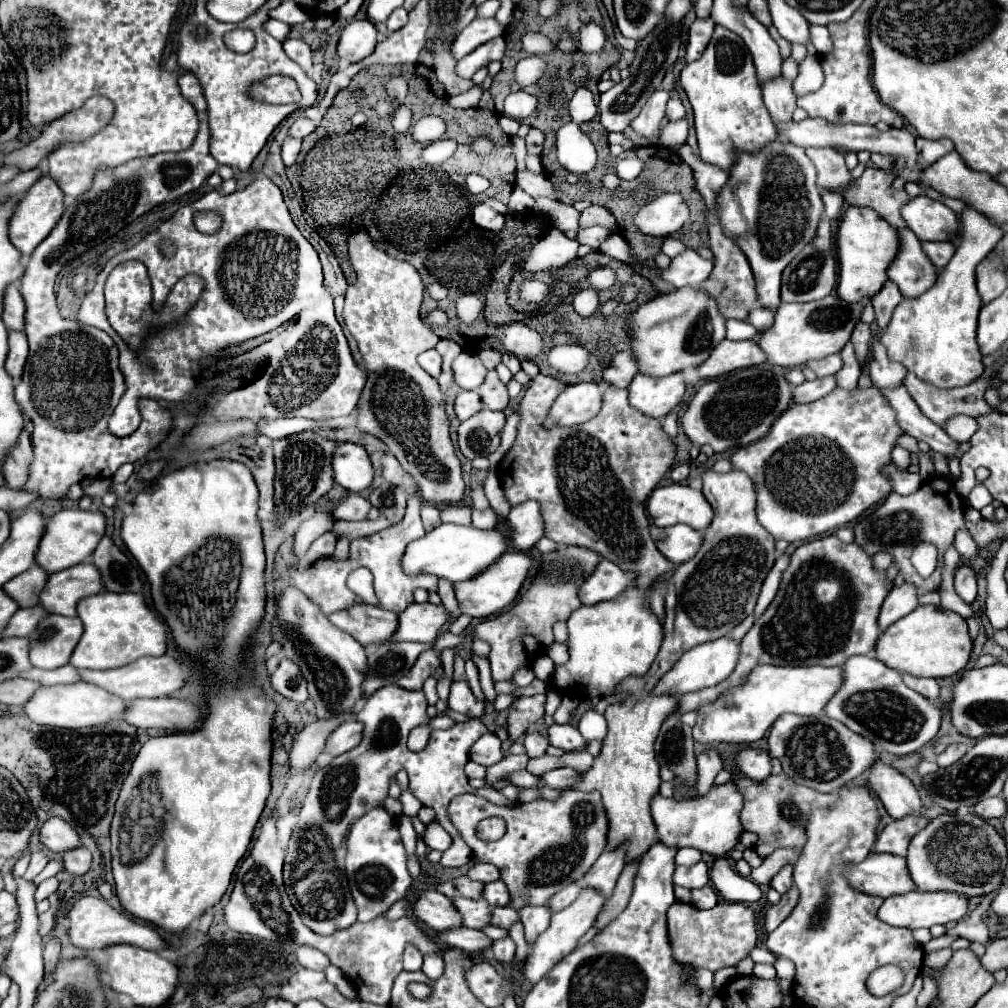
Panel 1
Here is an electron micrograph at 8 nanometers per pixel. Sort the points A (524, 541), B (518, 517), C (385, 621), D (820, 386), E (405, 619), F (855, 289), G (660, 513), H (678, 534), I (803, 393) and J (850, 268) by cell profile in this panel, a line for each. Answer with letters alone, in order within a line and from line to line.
A B
C
D I
E
F J
G
H

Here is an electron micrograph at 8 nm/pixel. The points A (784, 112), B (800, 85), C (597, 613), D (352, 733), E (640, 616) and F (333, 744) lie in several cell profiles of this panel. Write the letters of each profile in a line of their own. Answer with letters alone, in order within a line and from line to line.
A
B
C E
D F

